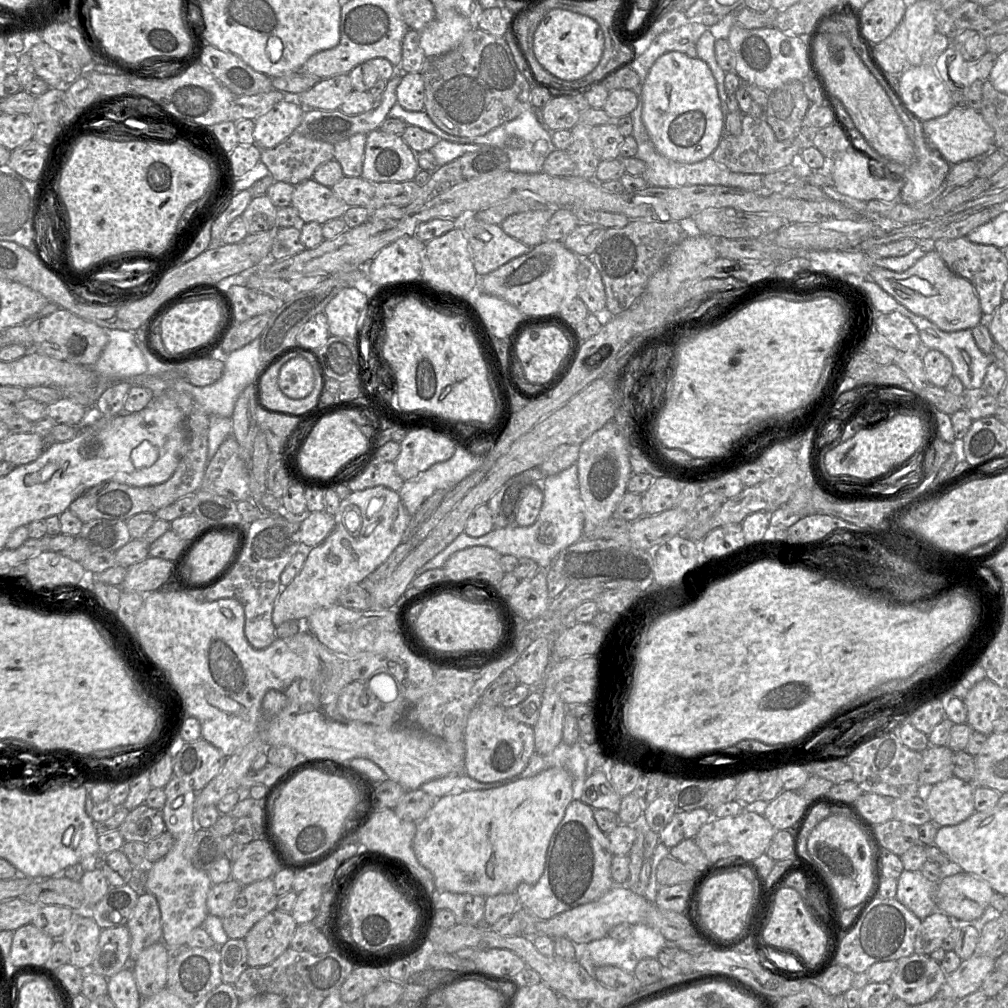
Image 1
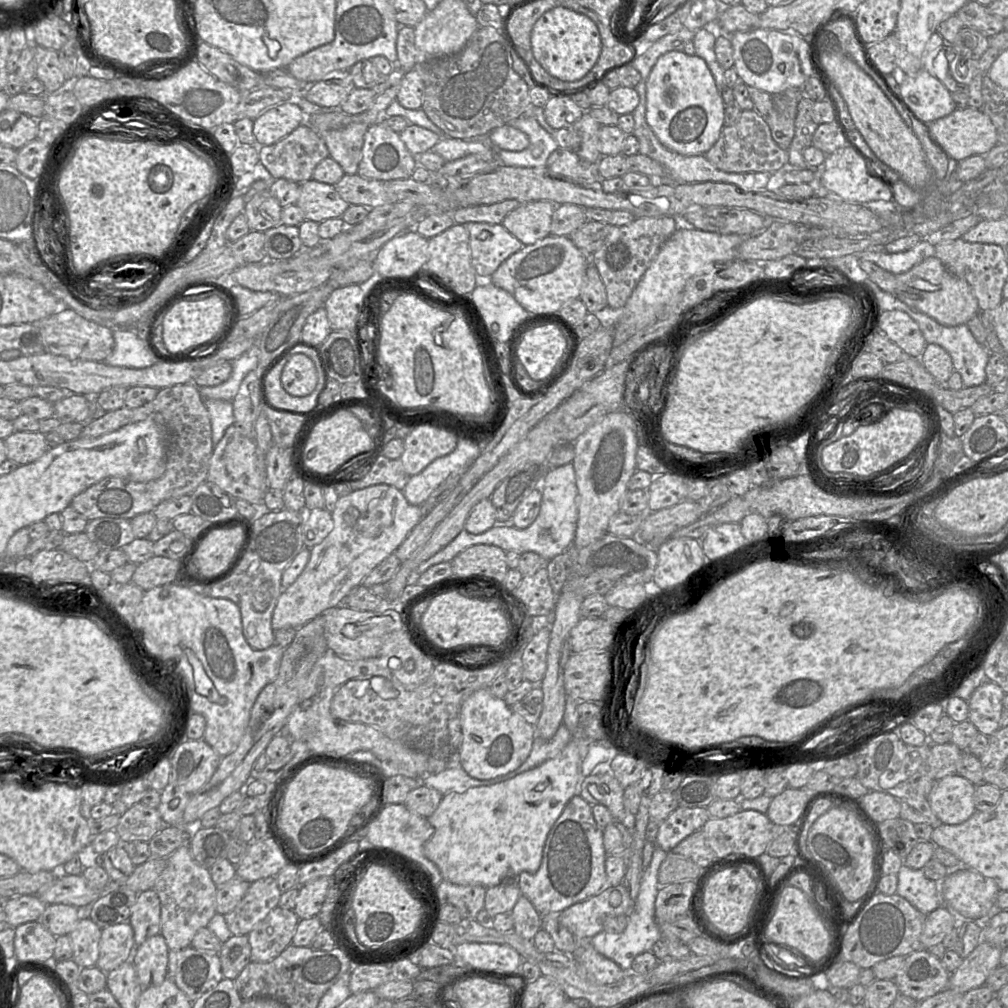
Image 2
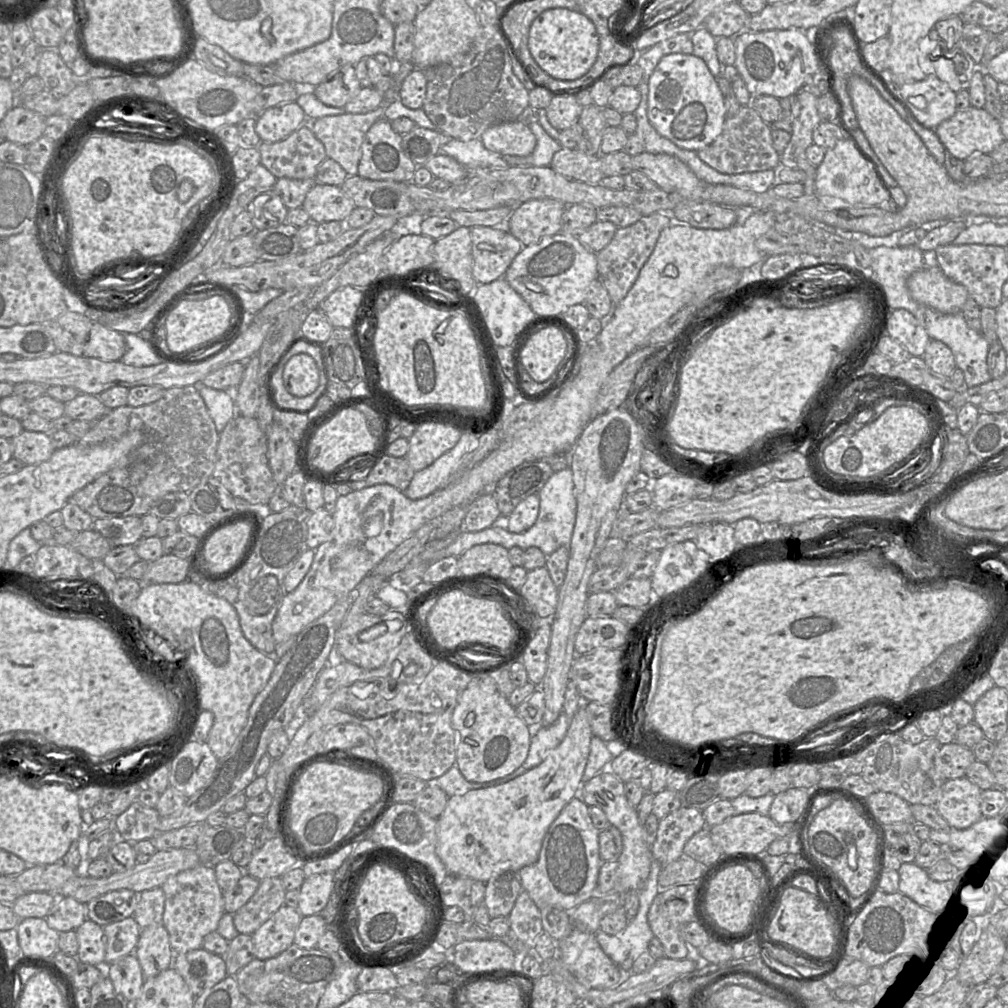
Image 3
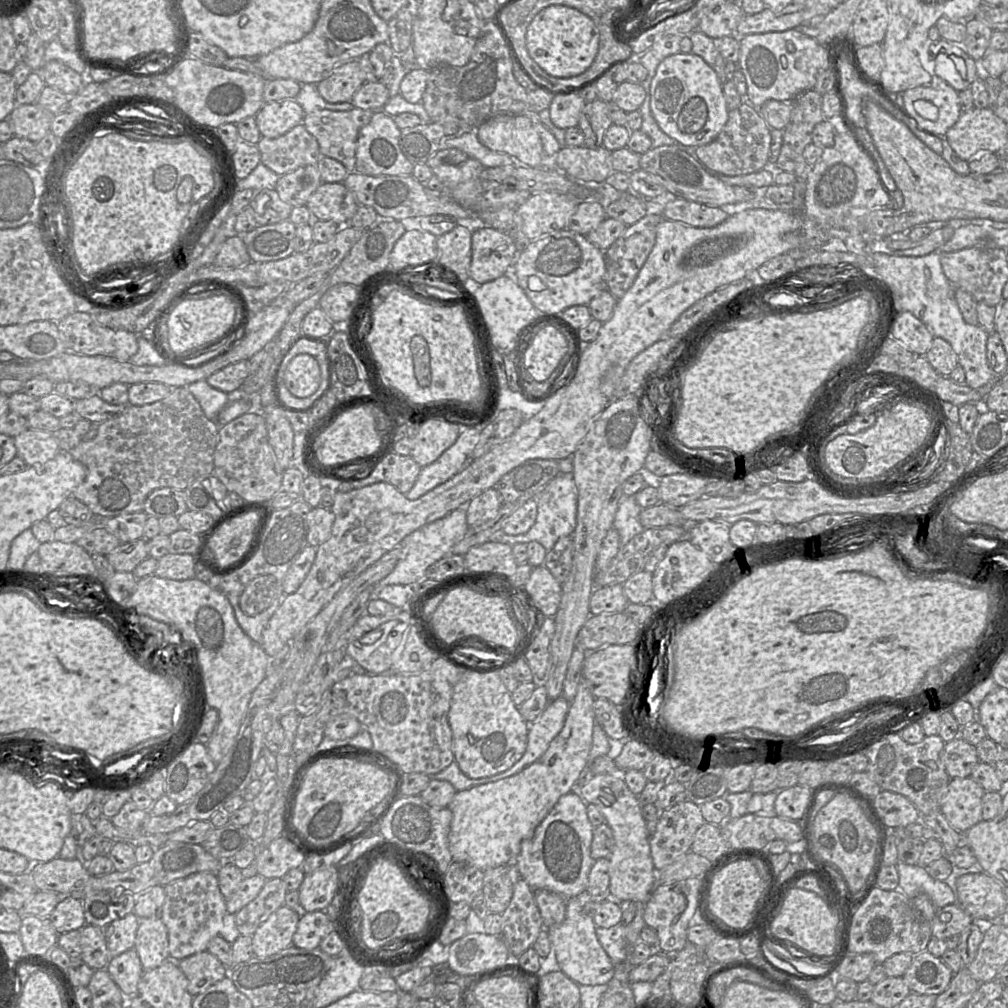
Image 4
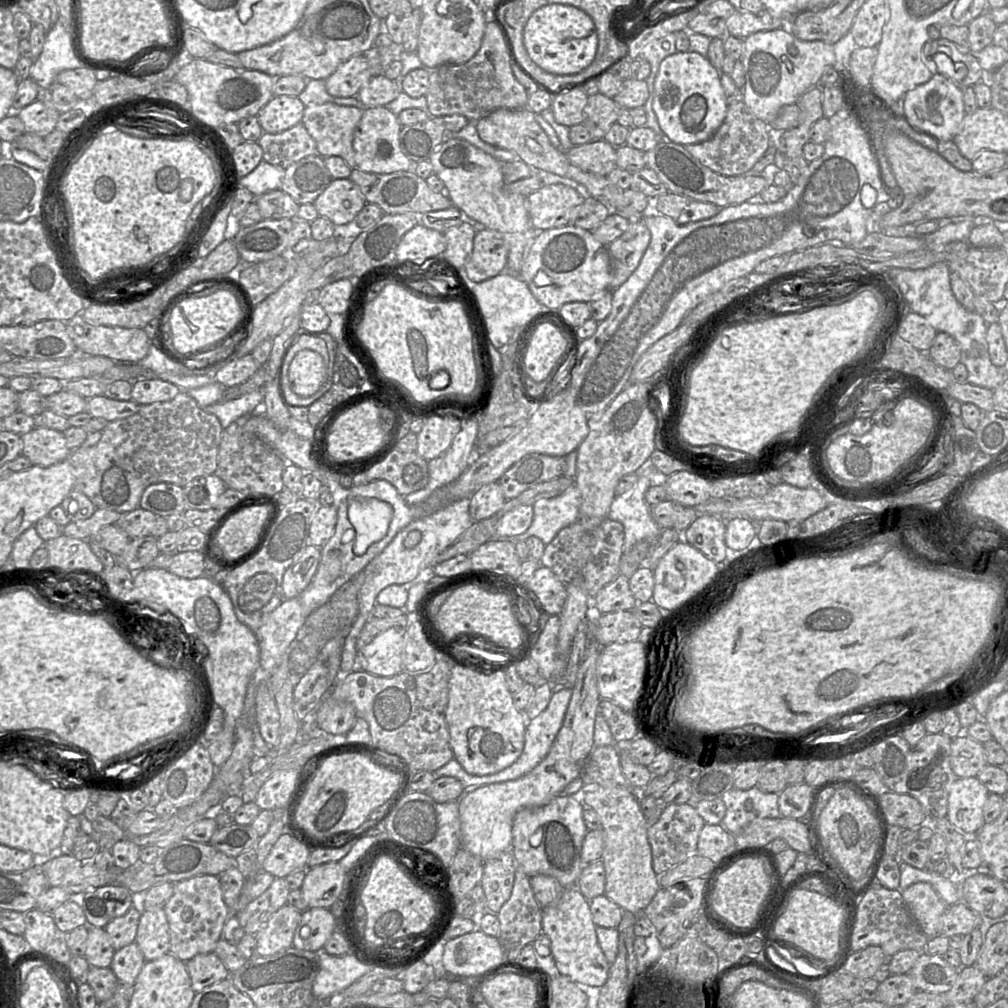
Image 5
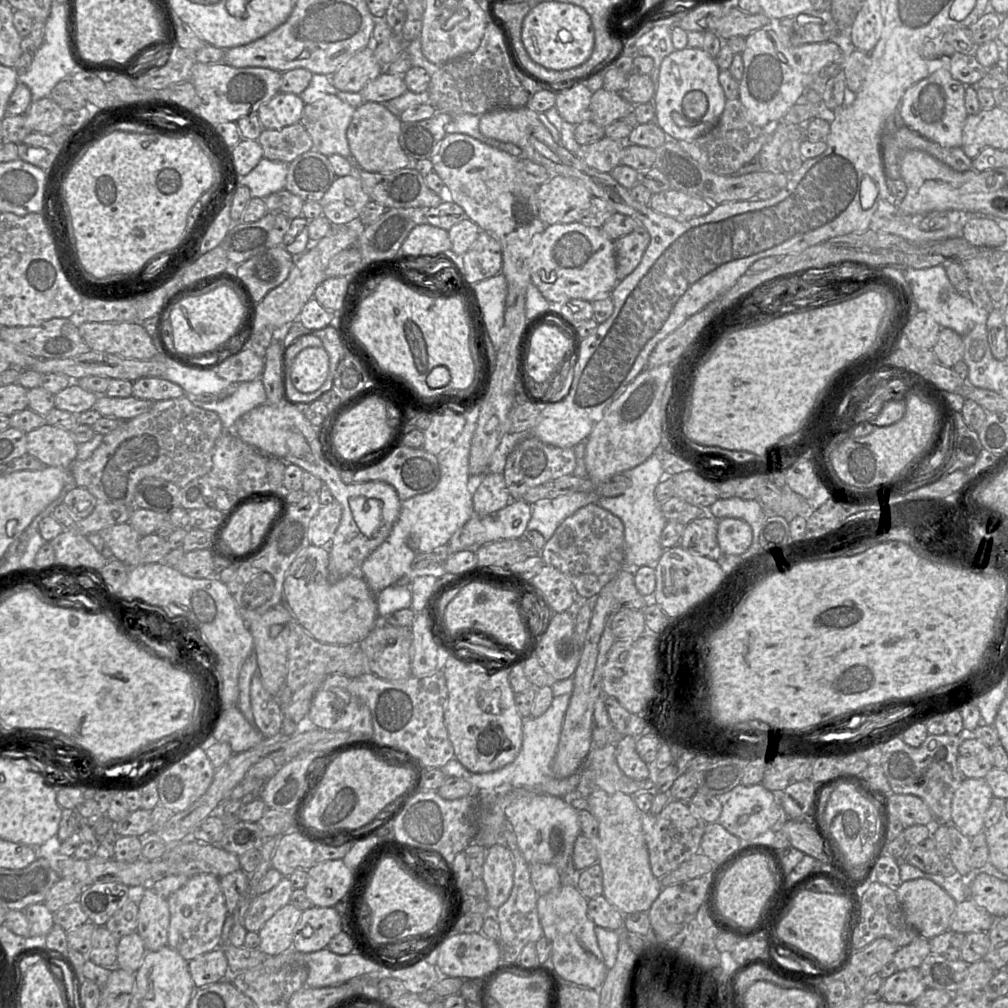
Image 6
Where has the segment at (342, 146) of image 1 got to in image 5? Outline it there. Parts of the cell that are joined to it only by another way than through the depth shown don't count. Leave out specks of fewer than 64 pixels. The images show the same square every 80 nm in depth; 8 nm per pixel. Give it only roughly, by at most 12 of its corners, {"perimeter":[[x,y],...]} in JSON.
{"perimeter":[[308,105],[300,123],[320,156],[356,167],[353,132],[364,108]]}

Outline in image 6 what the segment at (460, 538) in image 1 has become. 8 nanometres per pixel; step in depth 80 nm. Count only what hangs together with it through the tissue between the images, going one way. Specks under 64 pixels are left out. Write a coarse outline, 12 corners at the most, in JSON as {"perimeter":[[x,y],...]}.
{"perimeter":[[572,493],[532,505],[527,531],[547,542],[579,509],[598,494]]}

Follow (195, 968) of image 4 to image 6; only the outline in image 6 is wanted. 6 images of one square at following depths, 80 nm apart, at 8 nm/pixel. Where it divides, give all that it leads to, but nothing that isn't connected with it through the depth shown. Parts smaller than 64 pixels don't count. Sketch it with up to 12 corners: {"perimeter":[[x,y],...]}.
{"perimeter":[[221,948],[188,961],[195,988],[229,976]]}

